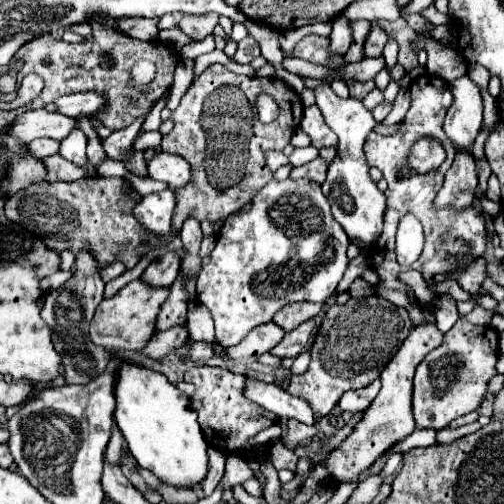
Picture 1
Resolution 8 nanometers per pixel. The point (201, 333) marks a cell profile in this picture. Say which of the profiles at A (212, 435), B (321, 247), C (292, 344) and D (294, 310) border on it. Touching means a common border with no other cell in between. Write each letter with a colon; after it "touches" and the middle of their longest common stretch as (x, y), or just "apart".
A: apart
B: touches (210, 315)
C: apart
D: apart

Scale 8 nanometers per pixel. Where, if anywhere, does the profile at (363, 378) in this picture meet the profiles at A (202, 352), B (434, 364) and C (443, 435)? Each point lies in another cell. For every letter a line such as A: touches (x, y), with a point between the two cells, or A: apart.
A: apart
B: apart
C: apart

